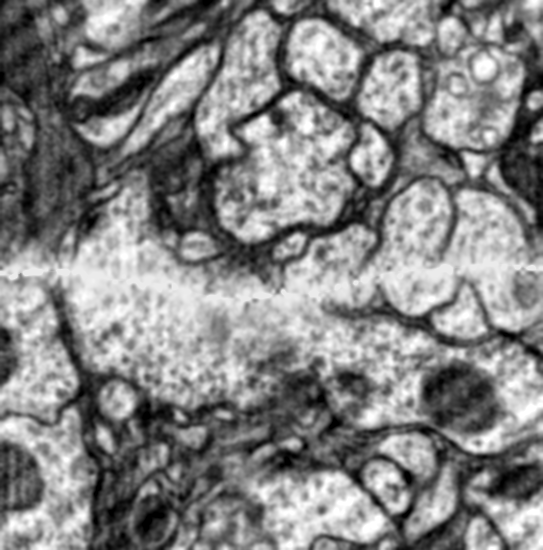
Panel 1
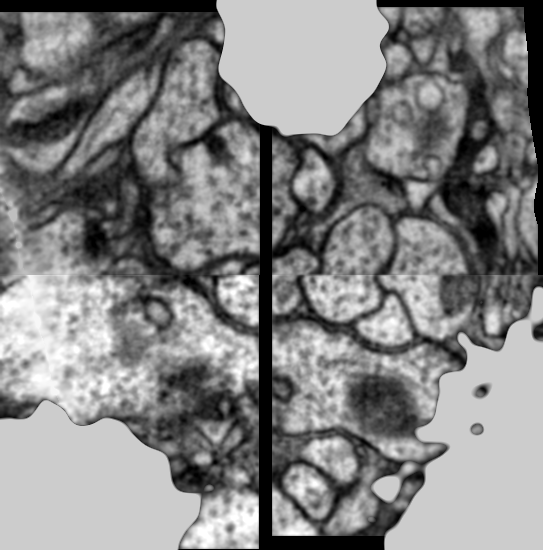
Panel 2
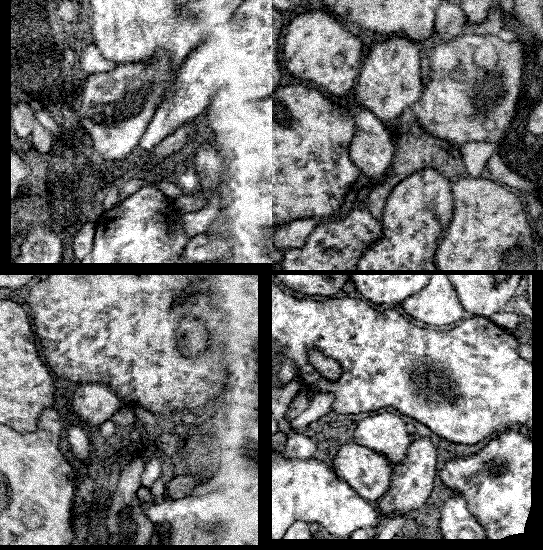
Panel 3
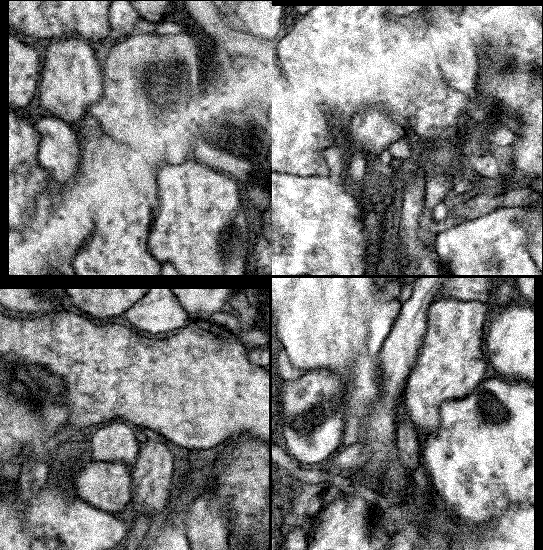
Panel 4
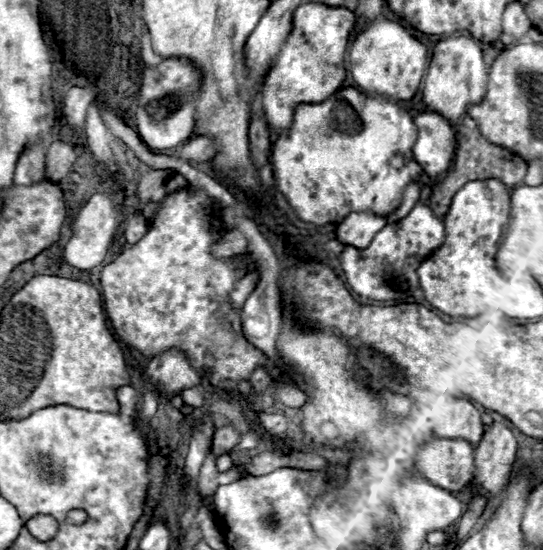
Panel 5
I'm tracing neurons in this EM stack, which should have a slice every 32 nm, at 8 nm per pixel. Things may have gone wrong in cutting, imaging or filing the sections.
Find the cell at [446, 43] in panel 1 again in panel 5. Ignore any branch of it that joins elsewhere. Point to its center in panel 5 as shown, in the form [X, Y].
[515, 21]

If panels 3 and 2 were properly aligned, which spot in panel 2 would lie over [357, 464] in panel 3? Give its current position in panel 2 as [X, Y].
[305, 484]

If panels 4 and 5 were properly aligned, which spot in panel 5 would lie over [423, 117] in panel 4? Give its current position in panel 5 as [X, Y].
[219, 369]

